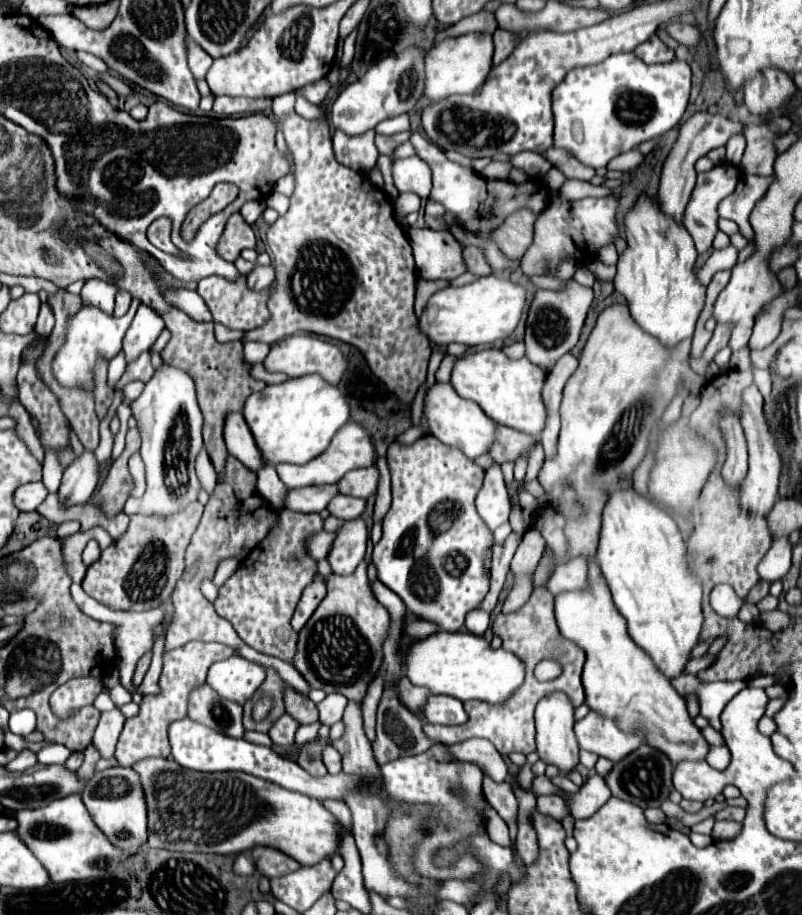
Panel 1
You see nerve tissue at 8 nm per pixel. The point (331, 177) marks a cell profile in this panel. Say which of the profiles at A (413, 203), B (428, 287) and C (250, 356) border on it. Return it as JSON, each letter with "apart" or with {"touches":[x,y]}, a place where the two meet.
{"A":{"touches":[394,214]},"B":{"touches":[414,299]},"C":{"touches":[256,341]}}

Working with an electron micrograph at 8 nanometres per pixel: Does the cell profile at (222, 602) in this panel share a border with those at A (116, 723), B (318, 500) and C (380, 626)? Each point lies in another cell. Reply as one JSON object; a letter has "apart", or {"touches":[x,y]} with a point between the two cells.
{"A":"apart","B":{"touches":[301,511]},"C":{"touches":[296,647]}}

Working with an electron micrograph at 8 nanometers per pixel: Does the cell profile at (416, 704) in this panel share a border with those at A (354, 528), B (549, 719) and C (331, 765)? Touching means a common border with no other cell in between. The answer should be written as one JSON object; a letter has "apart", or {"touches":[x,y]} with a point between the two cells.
{"A":"apart","B":"apart","C":"apart"}

